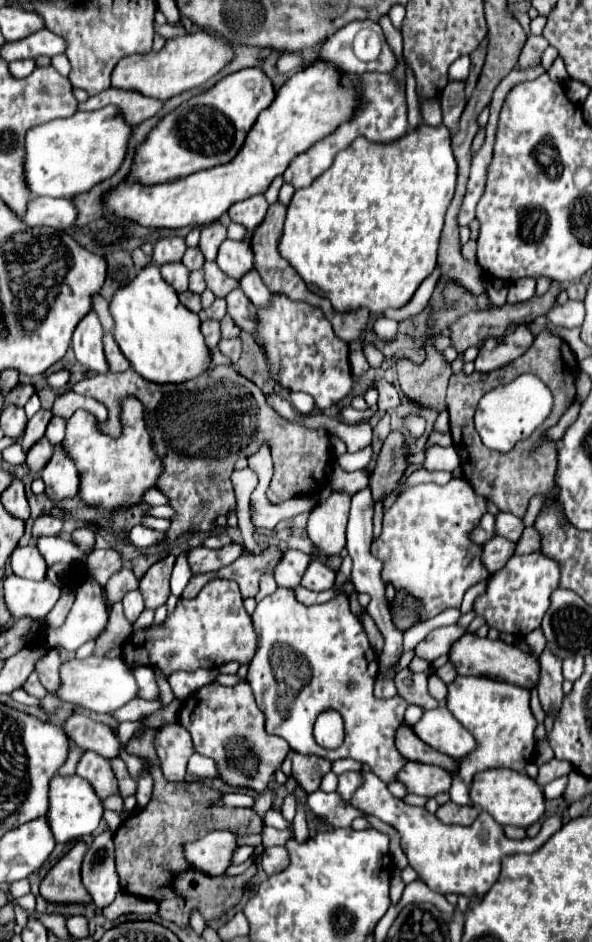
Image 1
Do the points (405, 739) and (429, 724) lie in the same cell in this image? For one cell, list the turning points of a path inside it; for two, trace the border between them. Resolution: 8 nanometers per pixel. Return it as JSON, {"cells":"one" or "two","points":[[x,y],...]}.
{"cells":"two","points":[[411,727],[419,737],[419,740],[424,741],[432,749],[437,749],[440,753],[457,760]]}

